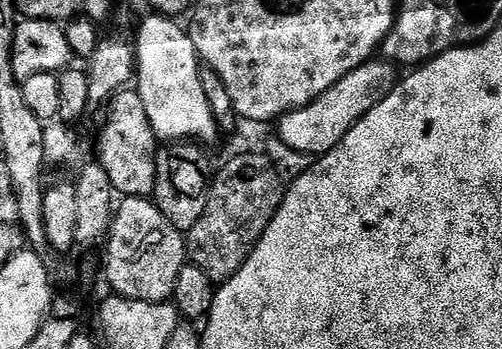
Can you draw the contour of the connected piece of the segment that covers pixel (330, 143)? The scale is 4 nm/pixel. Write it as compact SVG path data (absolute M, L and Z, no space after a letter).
M372 59L366 61L361 67L349 71L345 79L333 83L329 91L325 91L313 103L309 103L300 109L294 109L291 113L284 113L277 122L278 140L285 142L293 151L322 155L333 151L341 139L349 130L360 121L377 103L381 103L395 89L397 84L396 66L386 59Z

